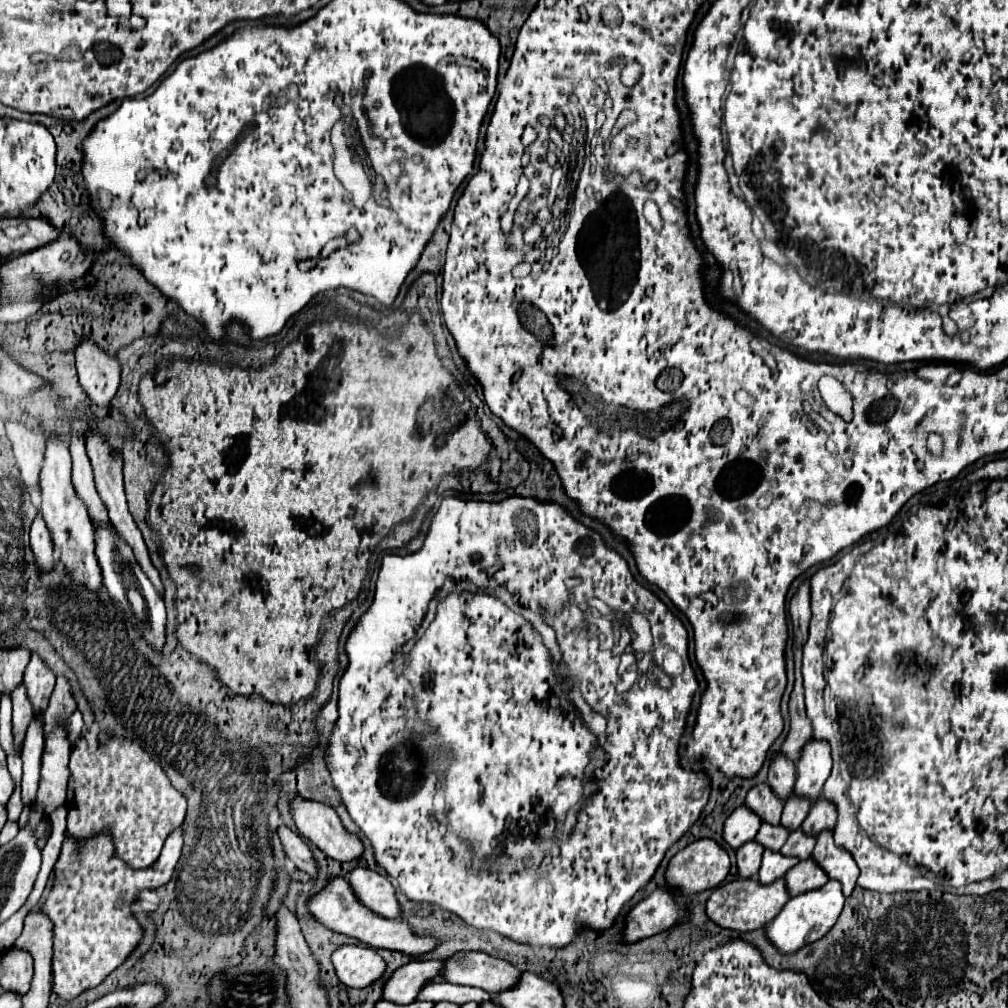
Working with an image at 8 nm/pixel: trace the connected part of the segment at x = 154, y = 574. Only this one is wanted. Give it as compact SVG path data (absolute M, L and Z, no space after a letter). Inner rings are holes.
M89 431L87 433L87 455L91 459L91 465L93 465L93 473L95 473L95 485L97 485L97 491L109 511L109 519L113 523L113 527L117 529L119 537L123 537L123 541L127 541L127 545L131 545L133 553L135 553L135 561L139 561L139 567L143 569L143 573L147 573L149 581L155 585L155 589L159 589L159 595L163 595L163 583L159 579L159 571L153 567L151 559L149 559L149 553L147 553L147 545L141 537L141 531L137 529L129 509L127 509L127 501L125 501L125 491L123 491L123 461L121 457L115 457L113 451L109 449L109 445L105 445L103 437L99 433L93 433Z

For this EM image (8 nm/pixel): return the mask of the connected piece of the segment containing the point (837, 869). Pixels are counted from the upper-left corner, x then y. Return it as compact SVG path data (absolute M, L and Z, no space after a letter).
M819 833L817 845L813 849L813 857L831 879L841 881L843 893L845 893L845 897L849 897L857 883L859 867L855 865L855 859L851 859L851 853L847 853L845 849L839 849L839 845L835 845L833 833Z

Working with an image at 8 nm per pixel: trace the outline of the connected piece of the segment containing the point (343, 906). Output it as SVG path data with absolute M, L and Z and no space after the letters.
M329 877L327 885L319 893L315 893L307 899L307 909L319 923L327 925L329 929L343 933L343 935L349 935L349 937L355 937L361 943L367 943L371 947L397 949L397 951L403 951L409 955L421 955L425 951L431 951L437 945L437 941L433 937L417 937L405 921L385 919L385 917L379 917L379 915L371 913L369 909L365 909L357 901L351 885L343 877Z

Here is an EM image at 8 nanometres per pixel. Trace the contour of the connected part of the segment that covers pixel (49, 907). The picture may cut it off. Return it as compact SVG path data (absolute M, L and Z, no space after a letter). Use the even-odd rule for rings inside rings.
M177 829L167 837L165 847L163 847L159 859L155 861L155 865L151 865L147 869L131 869L119 857L115 857L115 847L107 833L101 833L95 839L87 841L87 845L83 845L83 849L81 849L81 845L75 845L69 839L63 841L63 849L61 849L59 861L55 865L57 877L53 883L53 891L47 897L45 905L41 907L49 915L49 919L55 923L55 929L53 929L55 931L53 991L59 997L73 999L79 993L83 993L85 989L97 987L111 971L115 971L127 959L127 955L135 949L135 945L139 943L139 939L143 935L137 919L133 917L131 903L135 901L137 891L161 887L163 883L167 883L171 879L173 867L181 855L181 847L183 847L183 835L181 835L181 829Z

